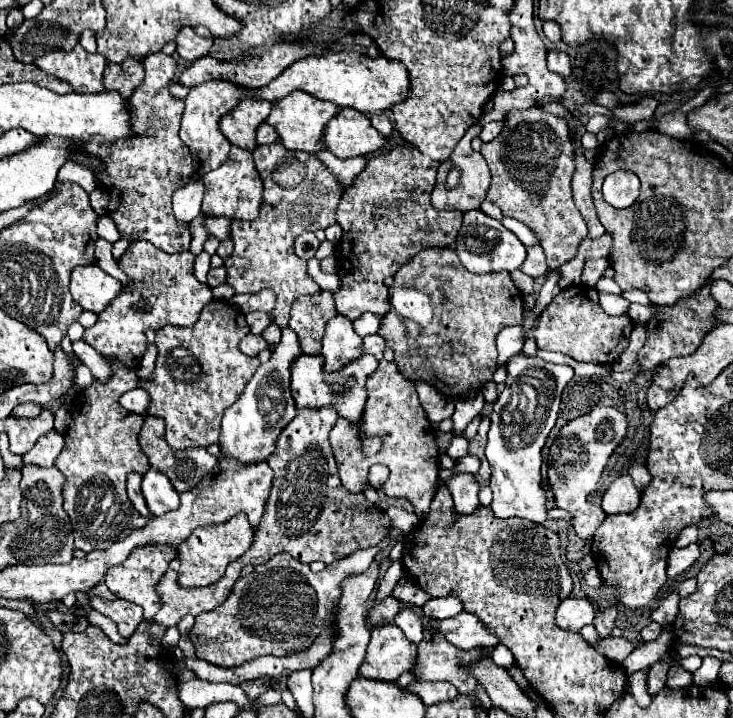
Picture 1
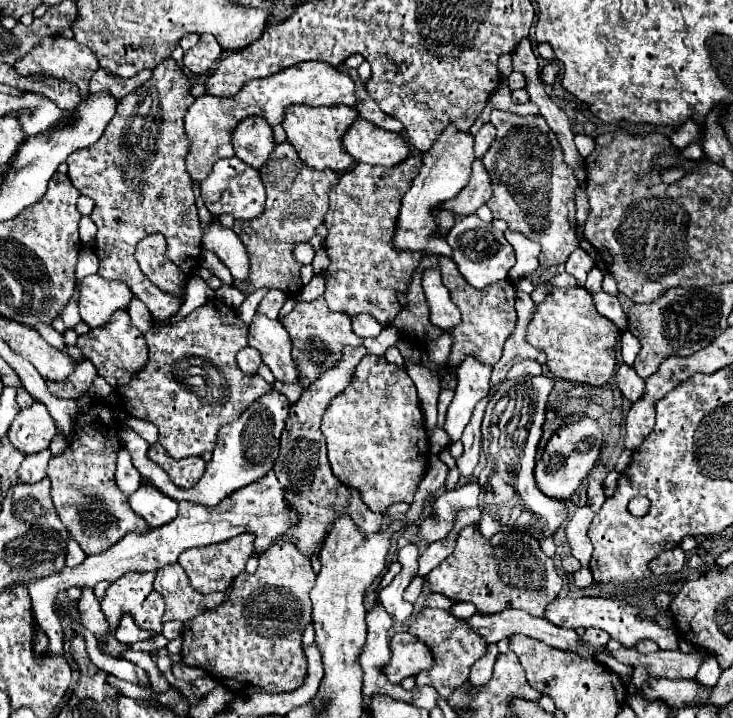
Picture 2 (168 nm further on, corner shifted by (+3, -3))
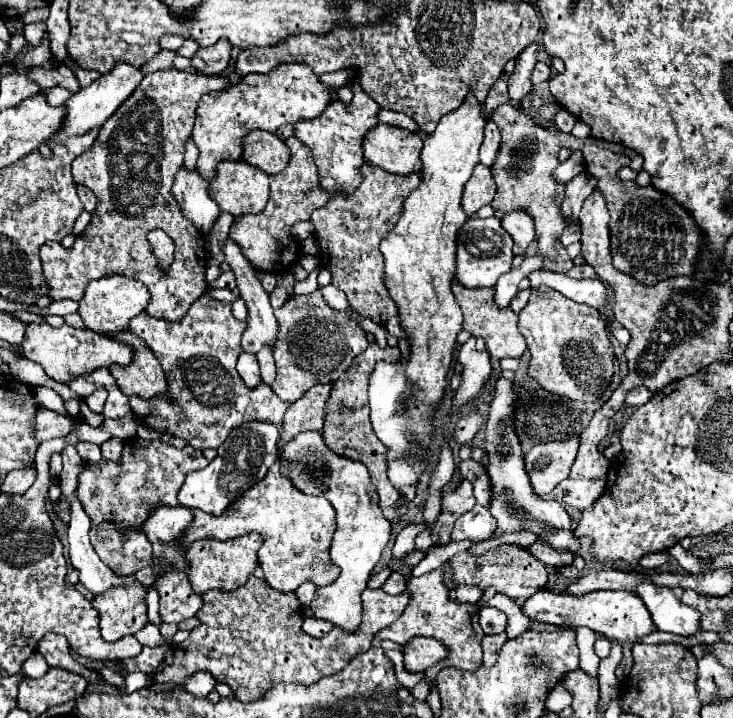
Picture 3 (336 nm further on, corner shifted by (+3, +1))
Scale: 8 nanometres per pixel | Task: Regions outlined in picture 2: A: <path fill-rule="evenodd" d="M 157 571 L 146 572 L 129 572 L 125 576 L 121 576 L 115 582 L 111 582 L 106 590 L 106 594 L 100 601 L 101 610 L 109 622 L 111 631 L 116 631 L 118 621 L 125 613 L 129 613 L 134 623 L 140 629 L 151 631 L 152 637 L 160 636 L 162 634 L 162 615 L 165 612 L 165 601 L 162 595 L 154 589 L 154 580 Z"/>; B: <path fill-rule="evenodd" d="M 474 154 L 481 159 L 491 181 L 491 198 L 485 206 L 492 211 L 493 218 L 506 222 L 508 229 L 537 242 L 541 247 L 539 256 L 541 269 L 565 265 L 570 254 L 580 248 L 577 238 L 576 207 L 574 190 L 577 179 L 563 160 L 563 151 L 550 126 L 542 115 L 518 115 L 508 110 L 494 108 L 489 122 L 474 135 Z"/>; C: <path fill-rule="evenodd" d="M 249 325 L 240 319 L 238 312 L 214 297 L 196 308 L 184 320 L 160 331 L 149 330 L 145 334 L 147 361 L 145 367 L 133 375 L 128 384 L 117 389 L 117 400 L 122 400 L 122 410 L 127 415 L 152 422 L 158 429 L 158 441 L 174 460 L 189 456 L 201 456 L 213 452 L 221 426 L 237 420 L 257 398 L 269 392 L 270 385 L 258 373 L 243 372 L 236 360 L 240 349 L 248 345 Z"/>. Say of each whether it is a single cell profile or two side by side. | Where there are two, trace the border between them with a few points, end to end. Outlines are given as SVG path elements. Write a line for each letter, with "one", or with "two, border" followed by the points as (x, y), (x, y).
A: one
B: two, border (489, 121), (495, 128), (495, 136), (481, 159)
C: one

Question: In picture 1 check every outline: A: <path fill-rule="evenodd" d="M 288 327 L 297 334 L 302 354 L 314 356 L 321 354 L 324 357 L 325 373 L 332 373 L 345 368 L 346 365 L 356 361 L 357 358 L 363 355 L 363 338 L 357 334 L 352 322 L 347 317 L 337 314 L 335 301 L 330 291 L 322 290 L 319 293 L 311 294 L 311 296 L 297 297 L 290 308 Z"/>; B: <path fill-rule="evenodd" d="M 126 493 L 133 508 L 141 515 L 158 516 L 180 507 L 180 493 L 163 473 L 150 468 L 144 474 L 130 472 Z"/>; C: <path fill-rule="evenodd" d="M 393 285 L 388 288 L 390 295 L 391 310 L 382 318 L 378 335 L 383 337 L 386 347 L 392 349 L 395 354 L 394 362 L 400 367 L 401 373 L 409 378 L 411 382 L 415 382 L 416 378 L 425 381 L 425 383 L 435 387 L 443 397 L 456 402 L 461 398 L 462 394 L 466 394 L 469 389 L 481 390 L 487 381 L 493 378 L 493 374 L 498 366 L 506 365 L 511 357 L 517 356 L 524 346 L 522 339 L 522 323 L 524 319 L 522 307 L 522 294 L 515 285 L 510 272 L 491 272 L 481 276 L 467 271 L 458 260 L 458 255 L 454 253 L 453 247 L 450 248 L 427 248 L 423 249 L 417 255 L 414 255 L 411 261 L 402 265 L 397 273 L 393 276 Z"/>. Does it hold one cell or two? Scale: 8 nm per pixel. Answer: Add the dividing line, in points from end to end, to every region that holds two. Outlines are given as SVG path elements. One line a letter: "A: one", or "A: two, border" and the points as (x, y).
A: two, border (336, 315), (325, 325), (325, 331), (321, 340), (321, 353)
B: two, border (142, 474), (141, 493), (150, 515)
C: two, border (521, 326), (512, 325), (505, 327), (495, 337), (497, 349), (495, 364), (497, 366)

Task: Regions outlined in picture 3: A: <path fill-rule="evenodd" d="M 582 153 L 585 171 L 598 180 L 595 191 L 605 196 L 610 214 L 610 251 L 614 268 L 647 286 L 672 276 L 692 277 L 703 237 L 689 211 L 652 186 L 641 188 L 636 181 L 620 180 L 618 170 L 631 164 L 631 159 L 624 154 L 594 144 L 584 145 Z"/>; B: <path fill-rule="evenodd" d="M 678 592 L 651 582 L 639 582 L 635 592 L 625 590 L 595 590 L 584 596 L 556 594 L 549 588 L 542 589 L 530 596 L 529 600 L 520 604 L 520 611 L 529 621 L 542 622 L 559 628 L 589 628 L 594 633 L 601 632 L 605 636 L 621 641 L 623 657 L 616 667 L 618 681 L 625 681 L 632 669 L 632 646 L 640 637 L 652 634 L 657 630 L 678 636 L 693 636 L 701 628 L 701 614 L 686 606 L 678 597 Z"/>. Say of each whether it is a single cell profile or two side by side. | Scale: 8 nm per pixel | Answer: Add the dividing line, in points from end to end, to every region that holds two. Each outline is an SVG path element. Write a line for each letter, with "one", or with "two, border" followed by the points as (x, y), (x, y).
A: one
B: two, border (634, 593), (643, 602), (657, 629)

